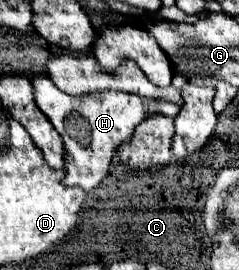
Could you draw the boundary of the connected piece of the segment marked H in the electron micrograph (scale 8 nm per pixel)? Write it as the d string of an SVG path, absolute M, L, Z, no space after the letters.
M34 76L36 104L52 122L56 132L62 136L66 146L66 186L80 186L84 192L94 190L108 176L110 162L118 150L118 146L126 144L134 134L134 128L146 120L146 116L170 116L174 118L180 108L166 100L150 100L136 94L126 92L104 92L104 94L88 94L88 96L68 96L56 88L56 84L44 76Z

